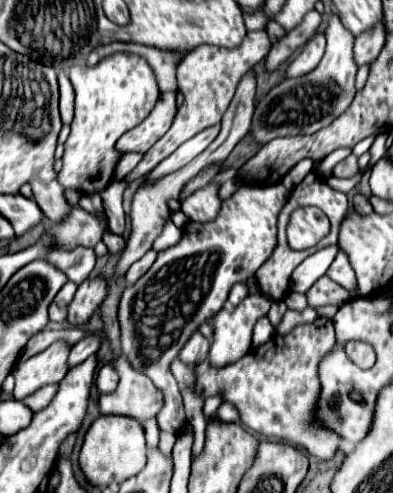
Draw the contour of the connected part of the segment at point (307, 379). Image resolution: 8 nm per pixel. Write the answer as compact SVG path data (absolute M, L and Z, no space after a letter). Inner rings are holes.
M316 319L316 323L306 323L294 327L288 335L274 335L262 347L250 349L240 361L214 369L208 361L198 365L198 379L202 379L202 391L206 397L222 393L226 401L234 403L240 411L242 425L250 427L268 437L278 437L282 441L294 443L308 449L318 459L332 459L338 449L338 435L322 431L314 423L316 401L318 401L318 359L334 347L334 323Z

